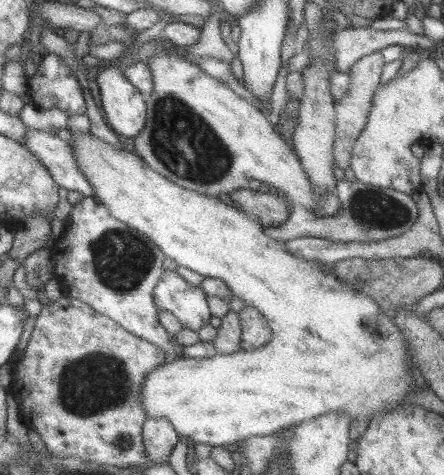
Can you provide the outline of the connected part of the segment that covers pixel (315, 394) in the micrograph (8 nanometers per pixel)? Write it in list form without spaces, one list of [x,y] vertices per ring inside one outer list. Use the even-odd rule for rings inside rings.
[[[70,133],[72,141],[68,143],[69,147],[73,150],[73,155],[78,165],[79,171],[86,177],[86,180],[91,184],[94,191],[94,197],[97,198],[106,208],[111,217],[114,217],[117,221],[124,223],[131,229],[138,231],[141,235],[144,235],[150,242],[157,245],[164,257],[172,259],[177,266],[186,267],[198,275],[202,275],[204,278],[222,279],[225,287],[228,287],[230,296],[240,298],[244,306],[252,307],[258,310],[258,313],[270,323],[270,330],[272,335],[270,340],[264,345],[260,345],[251,352],[238,351],[231,354],[214,354],[207,358],[184,358],[180,357],[174,359],[169,363],[162,363],[152,369],[142,385],[140,385],[140,402],[142,402],[142,408],[144,408],[145,417],[148,418],[164,418],[172,424],[174,431],[180,439],[192,440],[194,443],[206,443],[210,446],[223,446],[230,445],[230,443],[240,443],[244,439],[248,439],[254,436],[266,436],[278,432],[278,429],[284,429],[284,427],[290,427],[290,425],[296,425],[306,421],[308,419],[314,419],[324,413],[330,413],[330,411],[340,411],[340,413],[346,413],[352,422],[364,419],[369,421],[372,415],[382,415],[384,411],[392,411],[404,403],[411,403],[408,399],[412,393],[420,391],[421,388],[416,386],[412,381],[412,375],[410,374],[410,367],[408,363],[412,360],[412,356],[408,354],[408,346],[406,346],[406,340],[402,338],[400,330],[396,327],[396,324],[379,309],[379,306],[366,295],[355,291],[346,282],[342,282],[336,278],[334,270],[331,265],[325,264],[316,260],[305,260],[298,258],[288,252],[284,242],[280,240],[272,240],[263,233],[263,226],[257,221],[257,219],[251,219],[246,213],[243,213],[239,207],[230,207],[230,205],[224,205],[222,201],[218,201],[217,197],[208,197],[201,195],[196,191],[190,191],[184,187],[178,187],[174,183],[171,183],[168,179],[165,179],[162,175],[153,171],[140,157],[132,155],[132,153],[126,153],[126,149],[118,150],[114,149],[110,144],[103,140],[100,140],[92,133]]]

